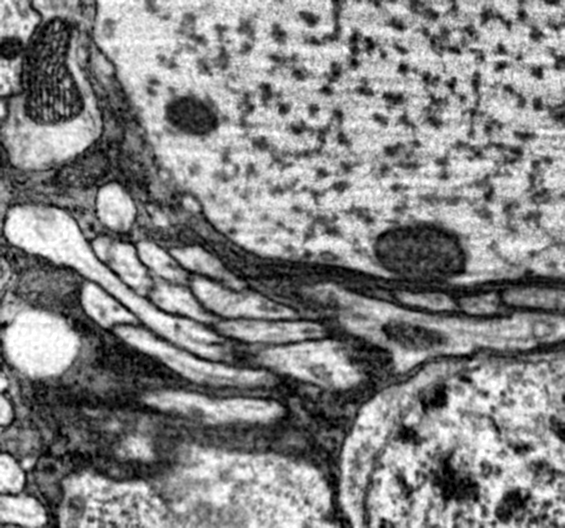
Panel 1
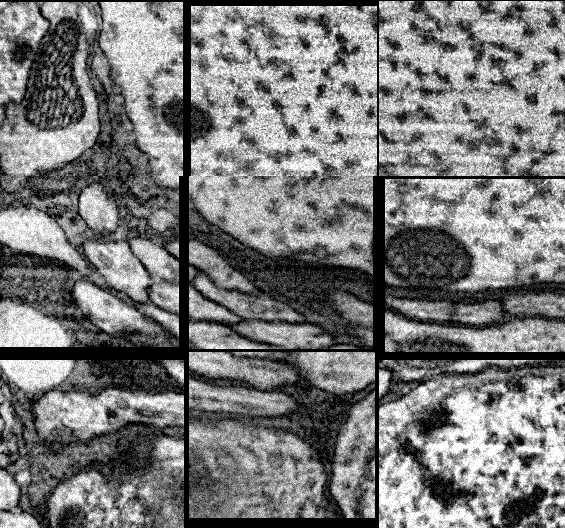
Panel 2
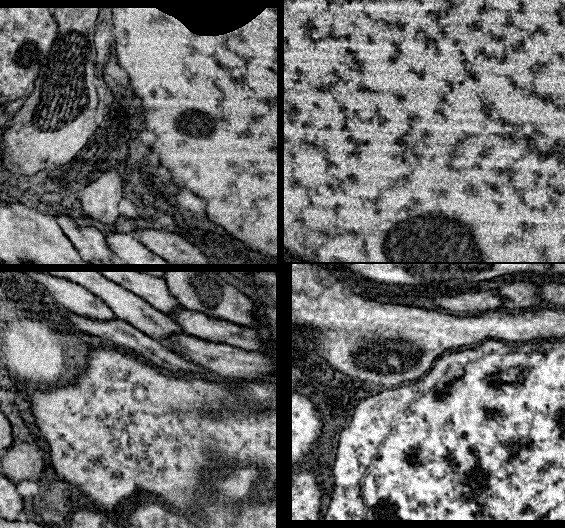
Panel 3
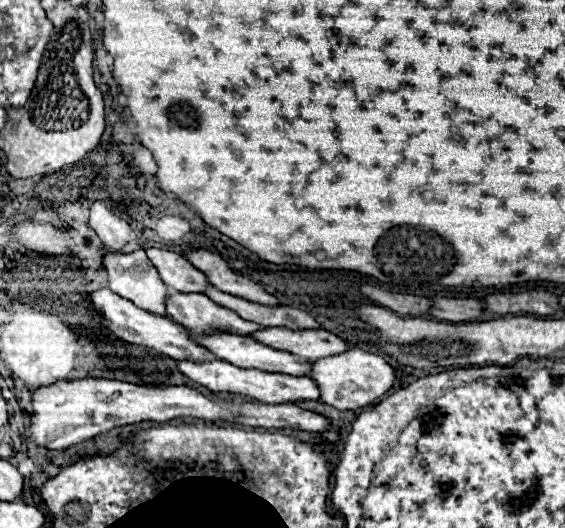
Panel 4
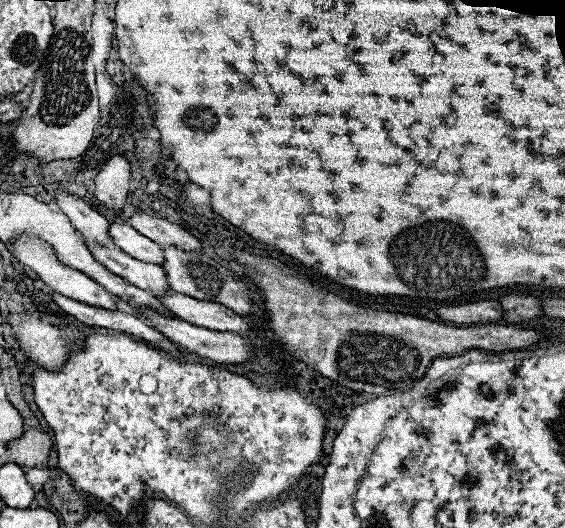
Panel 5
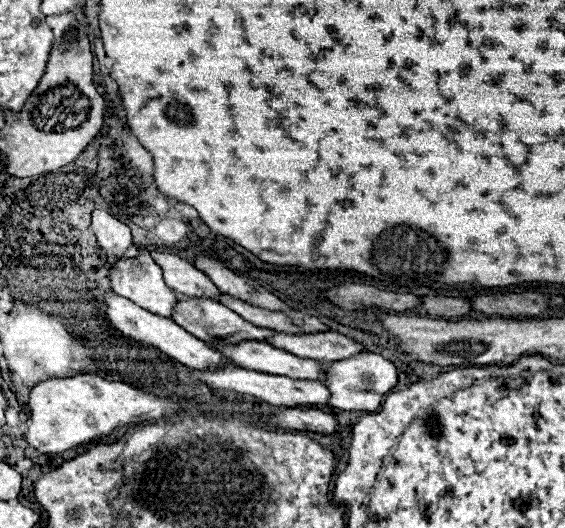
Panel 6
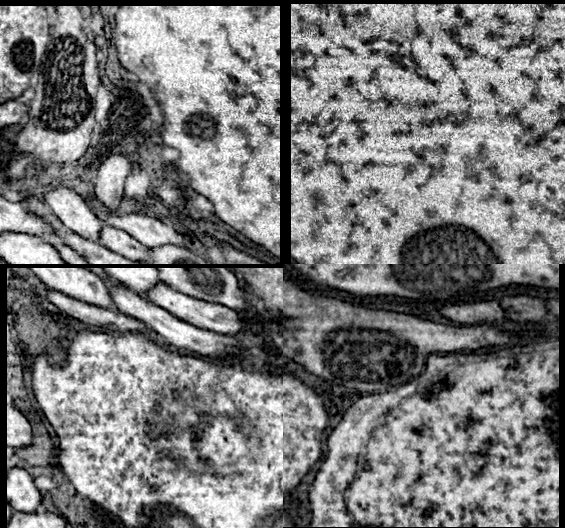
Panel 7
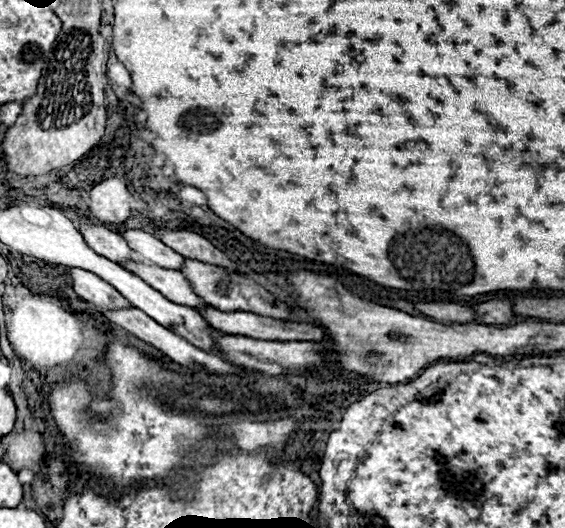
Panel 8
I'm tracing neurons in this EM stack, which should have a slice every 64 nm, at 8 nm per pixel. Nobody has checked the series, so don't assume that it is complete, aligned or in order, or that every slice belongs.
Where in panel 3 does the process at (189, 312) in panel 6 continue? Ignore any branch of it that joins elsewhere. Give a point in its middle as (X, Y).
(152, 288)

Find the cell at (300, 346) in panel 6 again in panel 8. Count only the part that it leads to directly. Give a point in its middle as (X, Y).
(265, 329)

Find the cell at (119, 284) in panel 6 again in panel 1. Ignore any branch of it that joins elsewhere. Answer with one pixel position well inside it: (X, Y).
(119, 256)

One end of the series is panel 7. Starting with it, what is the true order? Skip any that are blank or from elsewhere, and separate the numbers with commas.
7, 5, 3, 8, 1, 2, 4, 6

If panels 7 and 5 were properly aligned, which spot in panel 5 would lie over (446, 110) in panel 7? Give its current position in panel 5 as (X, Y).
(438, 106)

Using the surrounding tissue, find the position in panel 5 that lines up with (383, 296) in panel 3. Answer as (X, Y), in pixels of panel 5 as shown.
(375, 303)

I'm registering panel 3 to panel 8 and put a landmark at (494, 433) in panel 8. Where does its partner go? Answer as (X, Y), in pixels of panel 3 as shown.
(500, 426)

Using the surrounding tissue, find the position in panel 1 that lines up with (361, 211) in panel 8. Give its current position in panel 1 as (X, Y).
(351, 214)

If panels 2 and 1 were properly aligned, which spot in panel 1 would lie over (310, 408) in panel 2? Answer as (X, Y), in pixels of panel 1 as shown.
(317, 415)

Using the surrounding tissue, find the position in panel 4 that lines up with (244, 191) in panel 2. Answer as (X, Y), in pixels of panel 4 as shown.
(248, 195)

